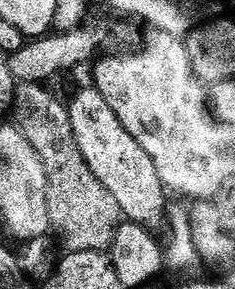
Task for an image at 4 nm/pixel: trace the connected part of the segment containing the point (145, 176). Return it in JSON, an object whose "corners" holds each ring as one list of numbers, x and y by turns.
{"corners":[[97,88,82,90,74,99,69,99,70,119,72,120,72,130,74,139,77,140,78,150,81,151,86,163,92,168,92,172,104,184,116,200,122,204,122,213,129,221,139,222,142,226,158,228,162,222,162,217,166,214,166,190,167,183,163,182,162,174,158,171,152,156,144,150,144,144,128,132,126,125,116,116,112,104,102,95]]}

